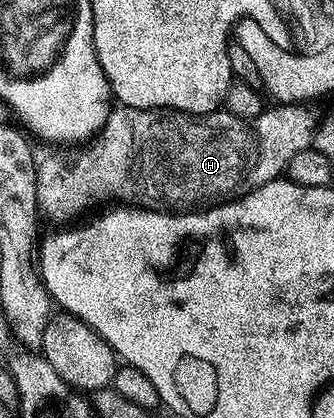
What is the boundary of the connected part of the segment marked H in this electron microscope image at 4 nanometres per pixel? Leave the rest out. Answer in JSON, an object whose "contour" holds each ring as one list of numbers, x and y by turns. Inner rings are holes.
{"contour":[[284,103,280,109,265,108,259,113,254,122,254,127,247,121,238,119,226,111,214,113,183,113,177,109,135,109,129,105,116,107,109,112,104,128,95,134,87,143,81,144,77,153,52,153,49,157,41,156,36,167,36,186,38,187,37,206,44,209,52,217,68,217,87,205,94,205,106,197,113,197,113,202,123,203,125,206,136,206,141,209,155,209,158,213,190,213,201,209,213,209,215,205,224,205,227,201,234,201,238,197,245,197,250,191,262,187,266,183,277,180,287,170,288,165,300,151,313,148,318,117,311,113,309,106,304,103]]}

